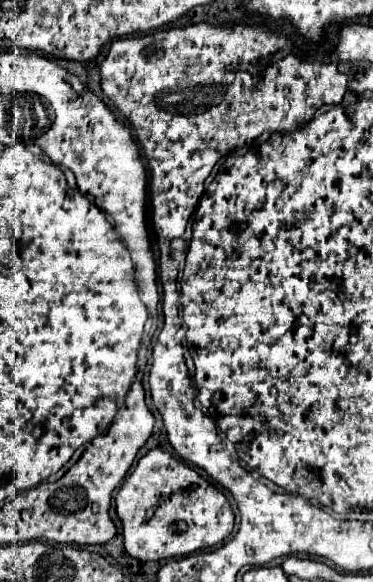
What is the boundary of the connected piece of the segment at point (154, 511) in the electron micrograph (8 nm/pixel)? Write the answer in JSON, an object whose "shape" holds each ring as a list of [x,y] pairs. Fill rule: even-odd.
{"shape":[[[159,447],[145,453],[115,497],[123,523],[123,547],[139,561],[185,557],[221,543],[233,531],[235,517],[223,493],[193,467],[173,459]]]}

